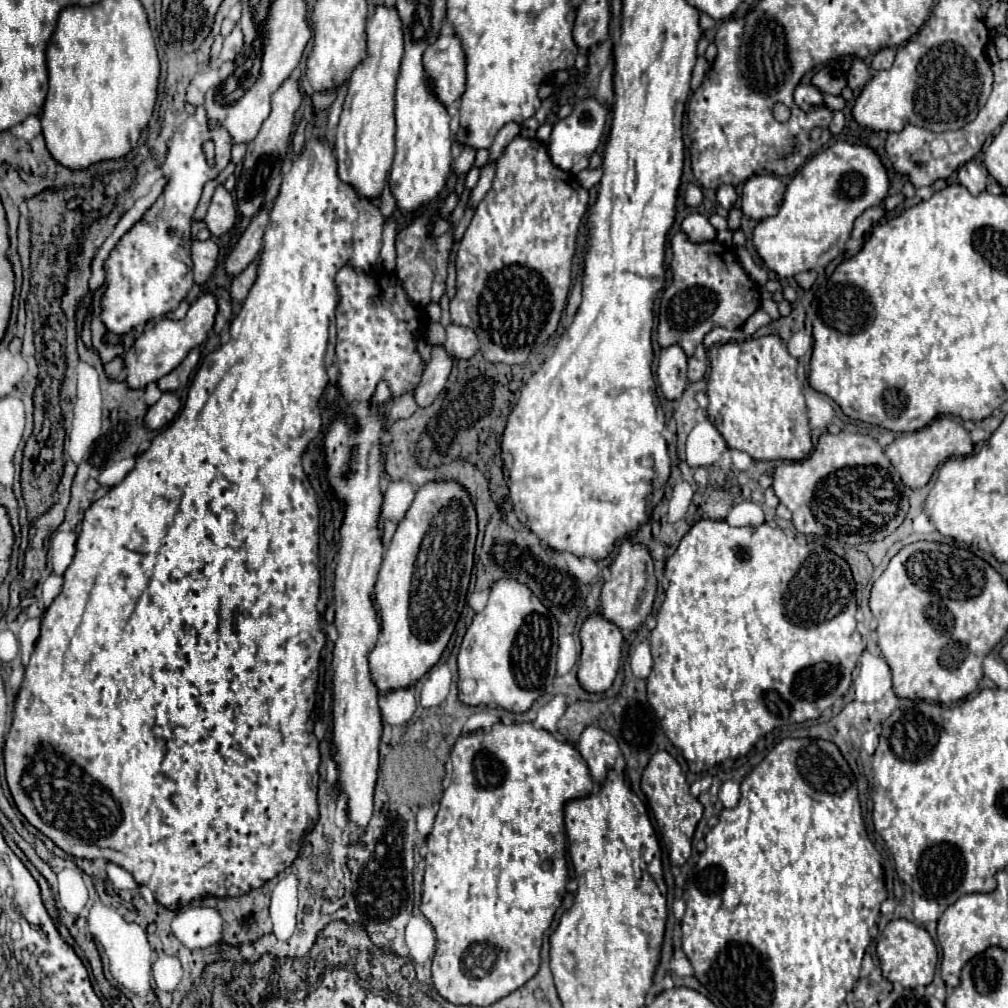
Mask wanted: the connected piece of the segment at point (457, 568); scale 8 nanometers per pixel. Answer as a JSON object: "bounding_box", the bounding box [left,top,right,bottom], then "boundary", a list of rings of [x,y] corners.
{"bounding_box":[369,483,477,695],"boundary":[[[427,483],[415,493],[415,499],[399,523],[379,571],[375,585],[375,605],[381,619],[381,631],[375,649],[369,655],[371,679],[379,691],[385,695],[395,689],[413,687],[443,655],[459,613],[465,605],[465,595],[469,587],[469,577],[473,569],[473,549],[477,537],[477,513],[467,495],[467,491],[455,483]]]}

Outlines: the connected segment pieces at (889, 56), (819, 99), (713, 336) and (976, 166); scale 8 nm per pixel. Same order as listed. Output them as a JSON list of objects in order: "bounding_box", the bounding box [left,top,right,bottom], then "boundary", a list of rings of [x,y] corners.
[{"bounding_box":[871,47,897,71],"boundary":[[[885,47],[885,49],[881,49],[881,51],[873,57],[871,67],[873,67],[875,71],[879,71],[879,69],[889,69],[889,67],[893,65],[895,53],[897,53],[897,49],[895,49],[895,47]]]},{"bounding_box":[793,85,823,111],"boundary":[[[797,85],[793,97],[795,97],[795,103],[797,103],[803,111],[809,111],[811,107],[823,105],[823,95],[821,95],[821,91],[819,91],[817,87],[813,87],[813,85]]]},{"bounding_box":[703,327,735,349],"boundary":[[[715,327],[705,339],[703,339],[703,345],[705,349],[711,349],[713,345],[723,345],[723,343],[729,343],[729,341],[735,341],[735,331],[727,331],[723,327]]]},{"bounding_box":[959,159,989,195],"boundary":[[[971,159],[959,169],[959,183],[967,187],[971,195],[979,195],[981,191],[985,191],[987,179],[989,179],[989,173],[979,159]]]}]

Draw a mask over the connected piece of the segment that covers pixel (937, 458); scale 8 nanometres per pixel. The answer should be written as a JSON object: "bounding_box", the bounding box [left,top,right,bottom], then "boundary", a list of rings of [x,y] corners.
{"bounding_box":[885,417,973,489],"boundary":[[[937,417],[927,427],[913,431],[913,433],[901,433],[895,437],[895,441],[885,449],[885,455],[889,457],[891,465],[897,469],[901,481],[909,485],[911,489],[921,489],[929,483],[933,471],[939,463],[947,461],[949,457],[963,457],[973,453],[973,443],[969,439],[969,431],[957,423],[951,417]]]}

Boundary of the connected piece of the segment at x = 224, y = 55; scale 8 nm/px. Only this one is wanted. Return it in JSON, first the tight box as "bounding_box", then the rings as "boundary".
{"bounding_box":[219,25,243,61],"boundary":[[[235,25],[235,29],[225,37],[219,57],[221,61],[233,61],[241,49],[243,49],[243,33],[241,33],[241,27]]]}

